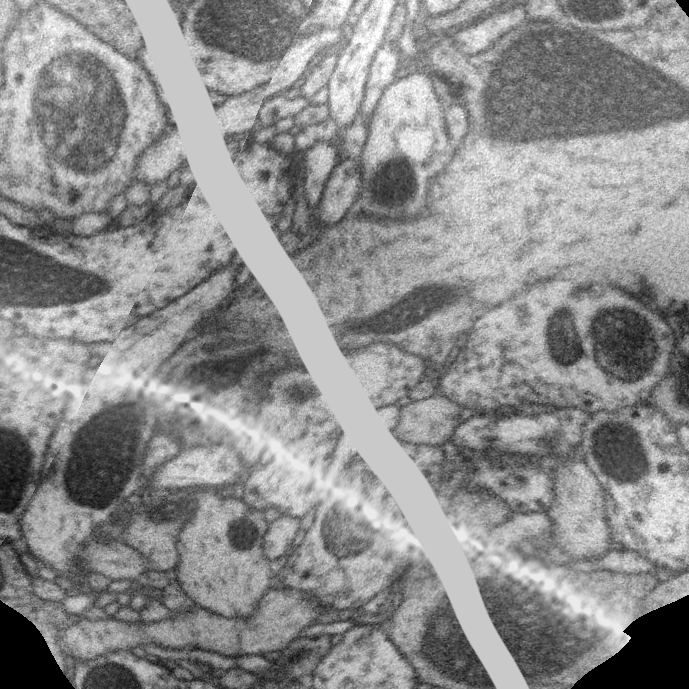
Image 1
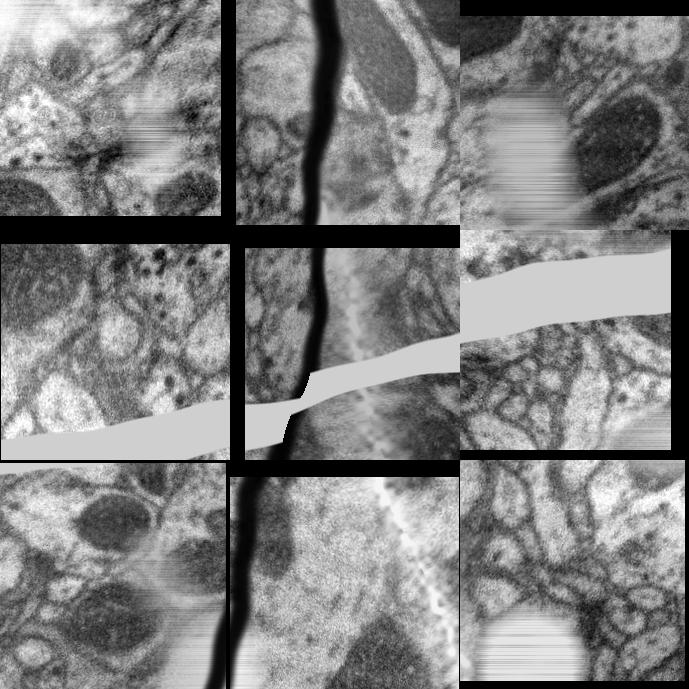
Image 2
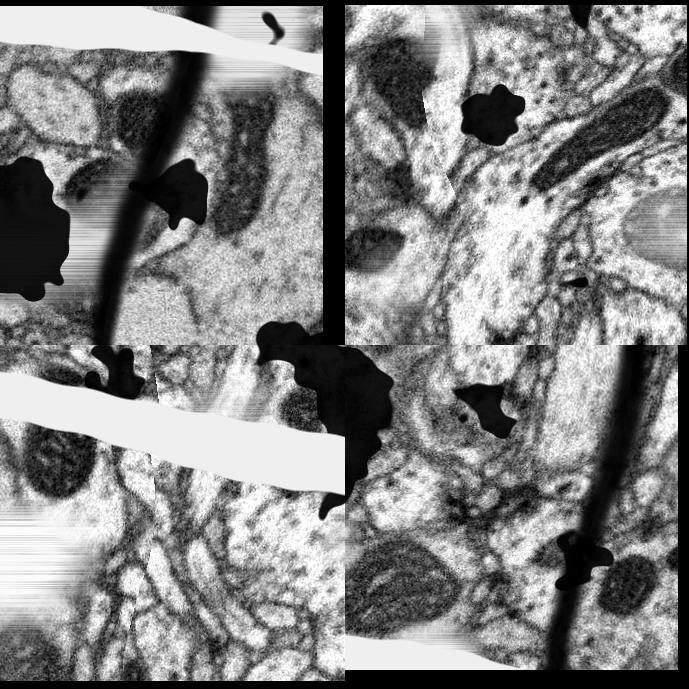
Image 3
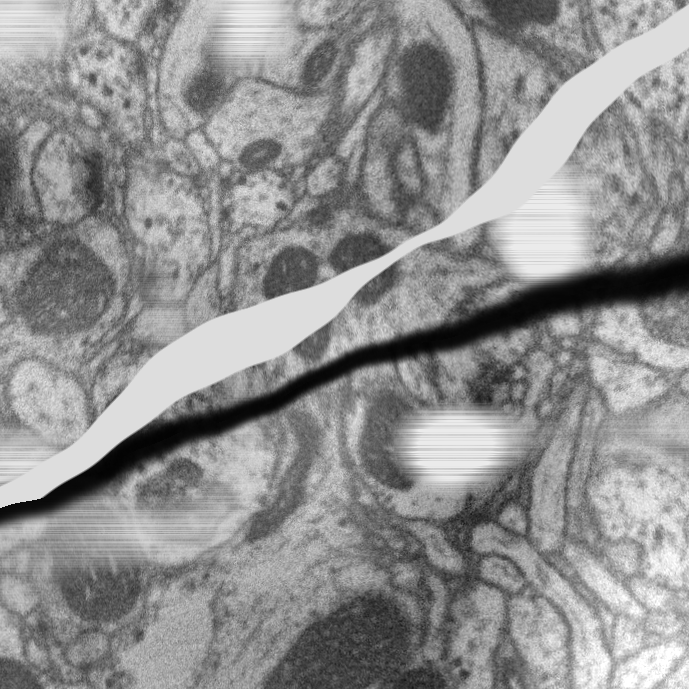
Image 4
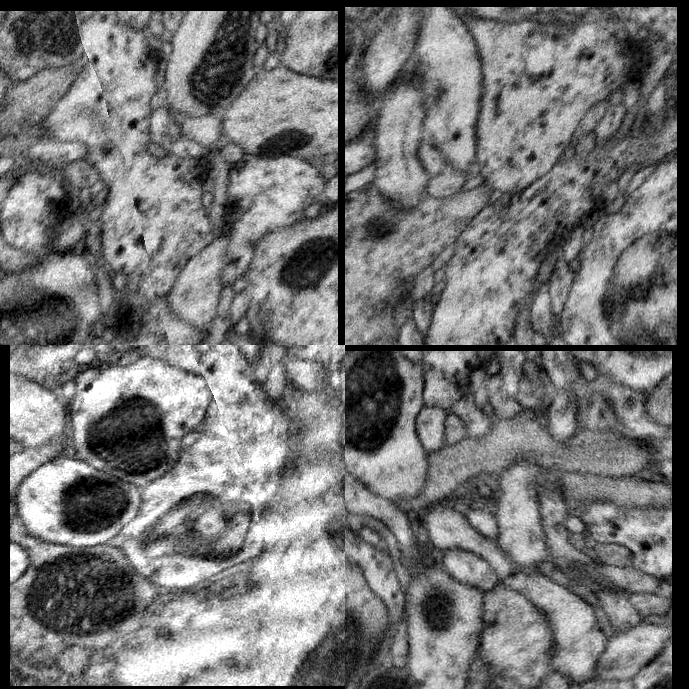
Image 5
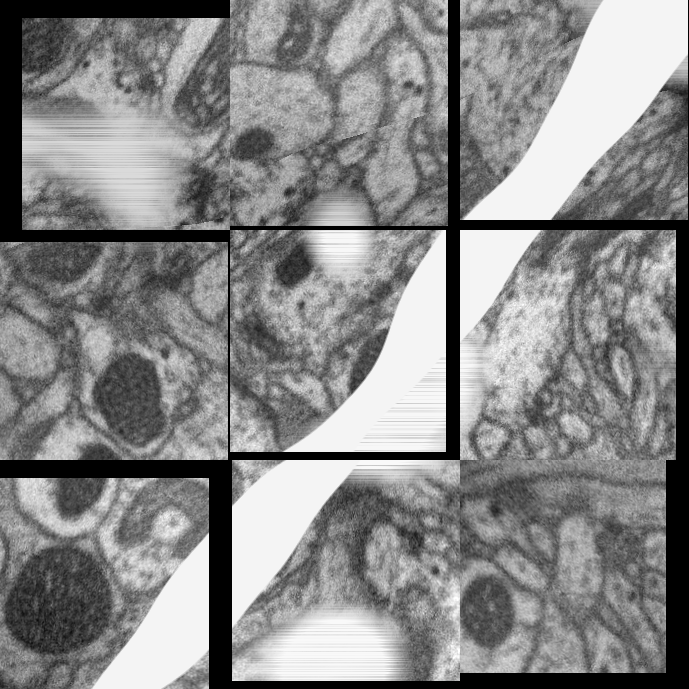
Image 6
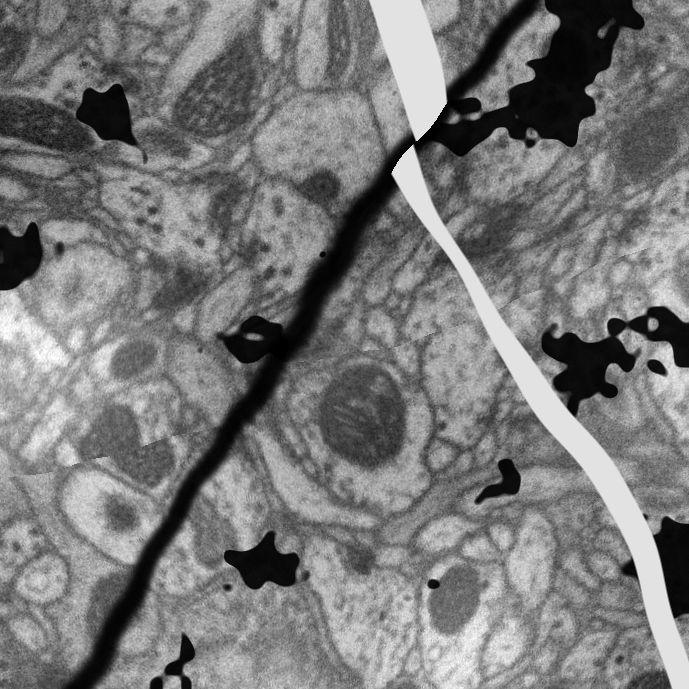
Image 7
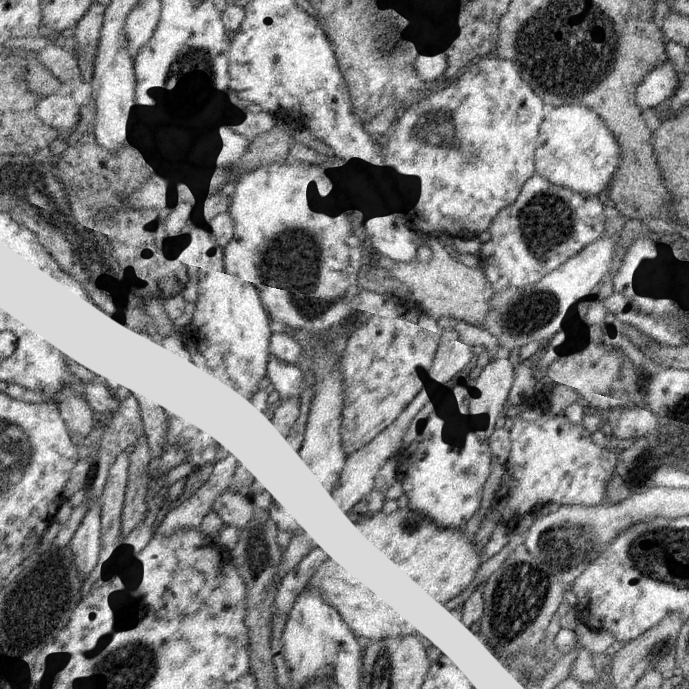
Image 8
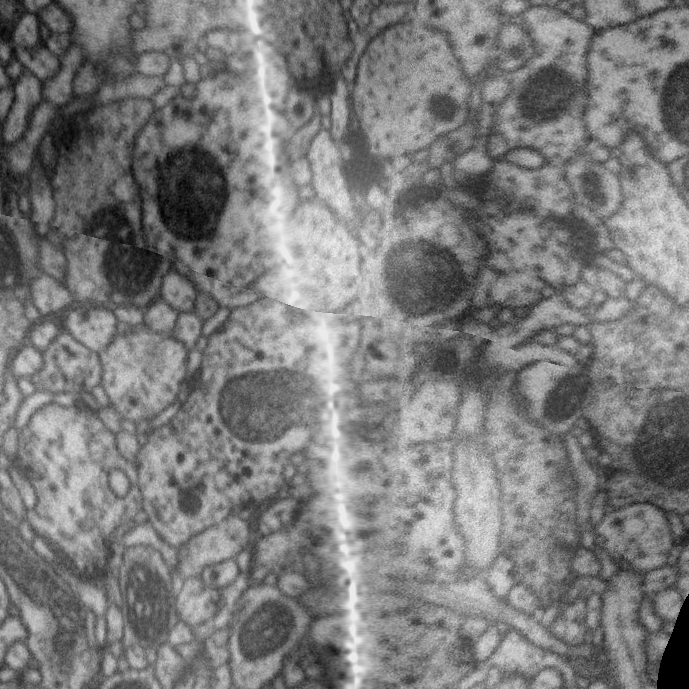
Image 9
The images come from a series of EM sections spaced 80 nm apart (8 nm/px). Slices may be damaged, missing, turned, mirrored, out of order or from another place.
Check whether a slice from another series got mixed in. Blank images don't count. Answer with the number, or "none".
9

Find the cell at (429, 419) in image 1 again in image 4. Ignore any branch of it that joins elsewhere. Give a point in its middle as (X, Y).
(203, 308)

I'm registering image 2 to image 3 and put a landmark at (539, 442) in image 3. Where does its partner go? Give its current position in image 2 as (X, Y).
(161, 70)

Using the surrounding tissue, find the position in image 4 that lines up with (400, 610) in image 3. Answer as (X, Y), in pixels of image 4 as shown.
(58, 318)

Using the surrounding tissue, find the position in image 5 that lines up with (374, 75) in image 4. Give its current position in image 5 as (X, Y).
(385, 83)

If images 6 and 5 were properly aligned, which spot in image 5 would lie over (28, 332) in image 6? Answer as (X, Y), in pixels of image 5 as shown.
(28, 392)

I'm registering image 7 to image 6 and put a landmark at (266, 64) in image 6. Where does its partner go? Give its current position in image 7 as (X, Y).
(316, 94)

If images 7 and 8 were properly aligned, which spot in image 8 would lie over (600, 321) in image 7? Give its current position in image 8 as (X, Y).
(106, 397)

